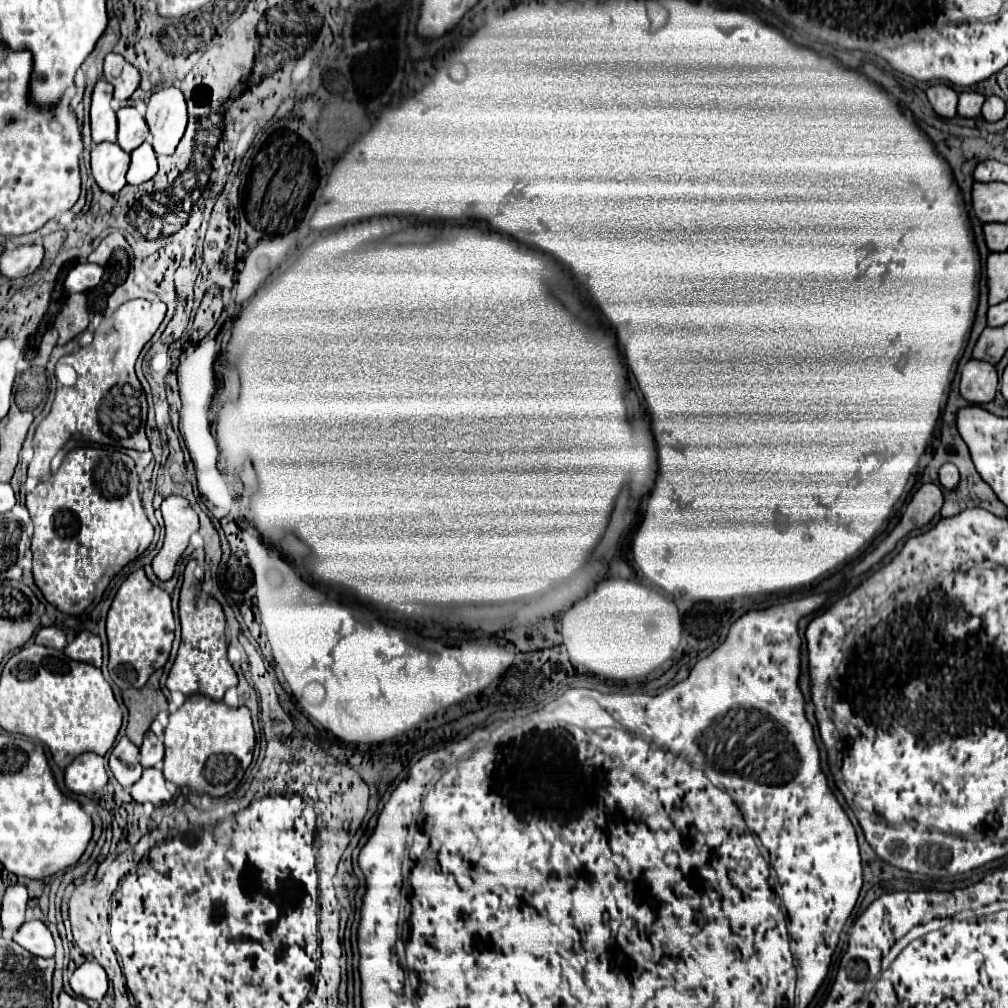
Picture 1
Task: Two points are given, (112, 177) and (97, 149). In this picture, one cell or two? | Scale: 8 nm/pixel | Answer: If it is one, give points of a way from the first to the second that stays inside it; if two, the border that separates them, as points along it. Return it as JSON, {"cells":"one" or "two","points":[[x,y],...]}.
{"cells":"one","points":[[120,165],[113,158]]}

